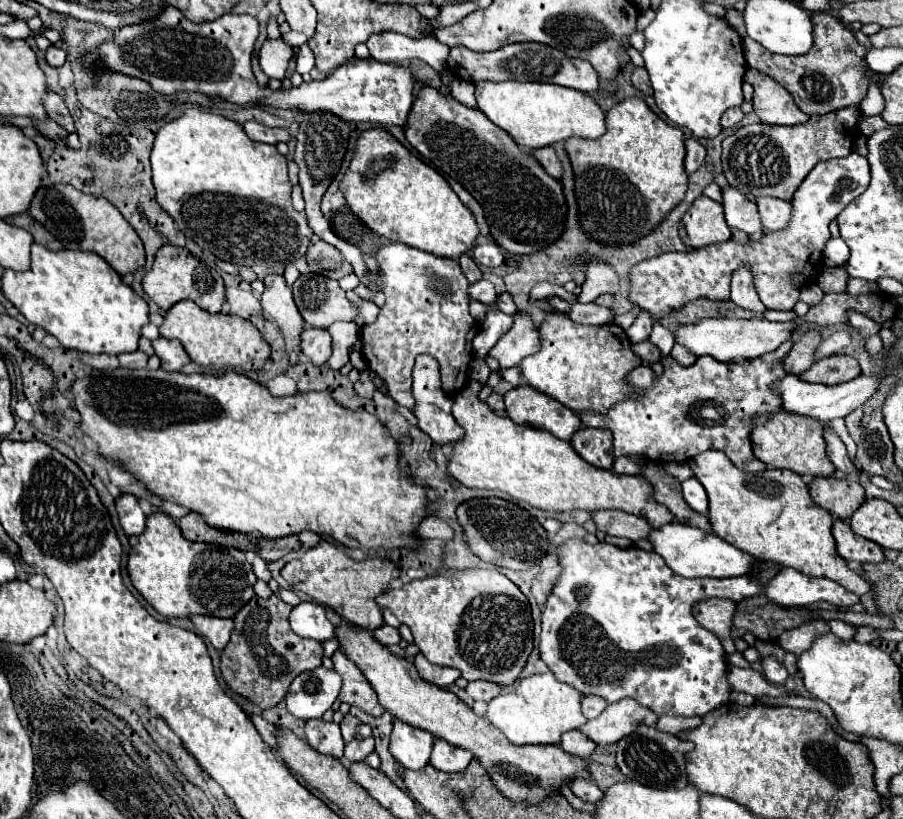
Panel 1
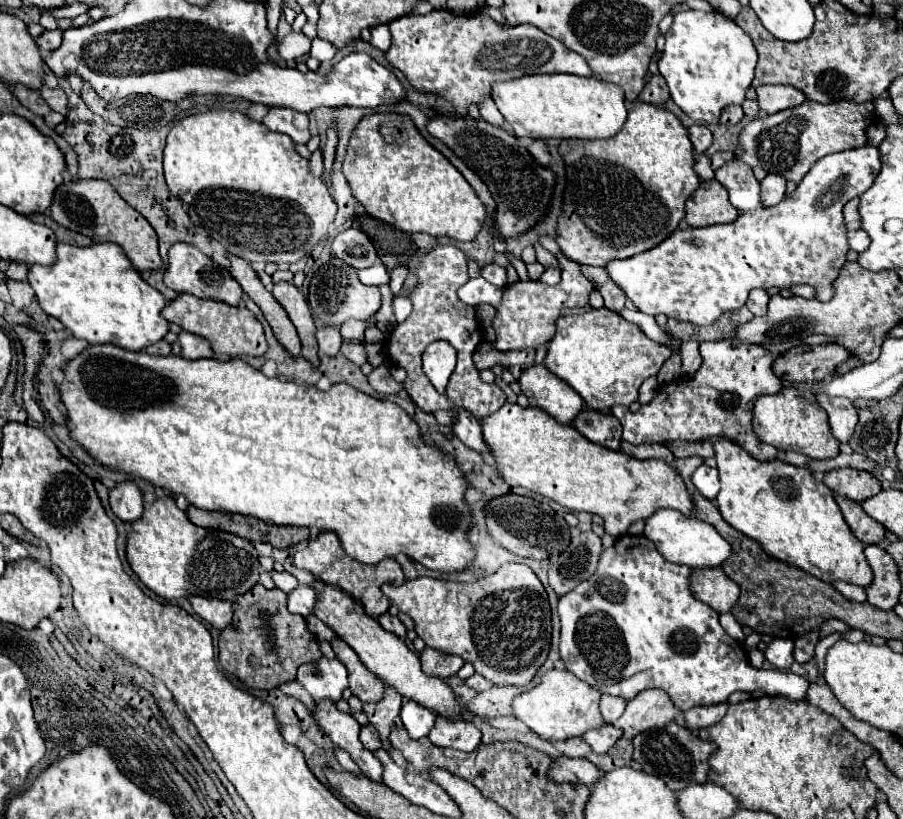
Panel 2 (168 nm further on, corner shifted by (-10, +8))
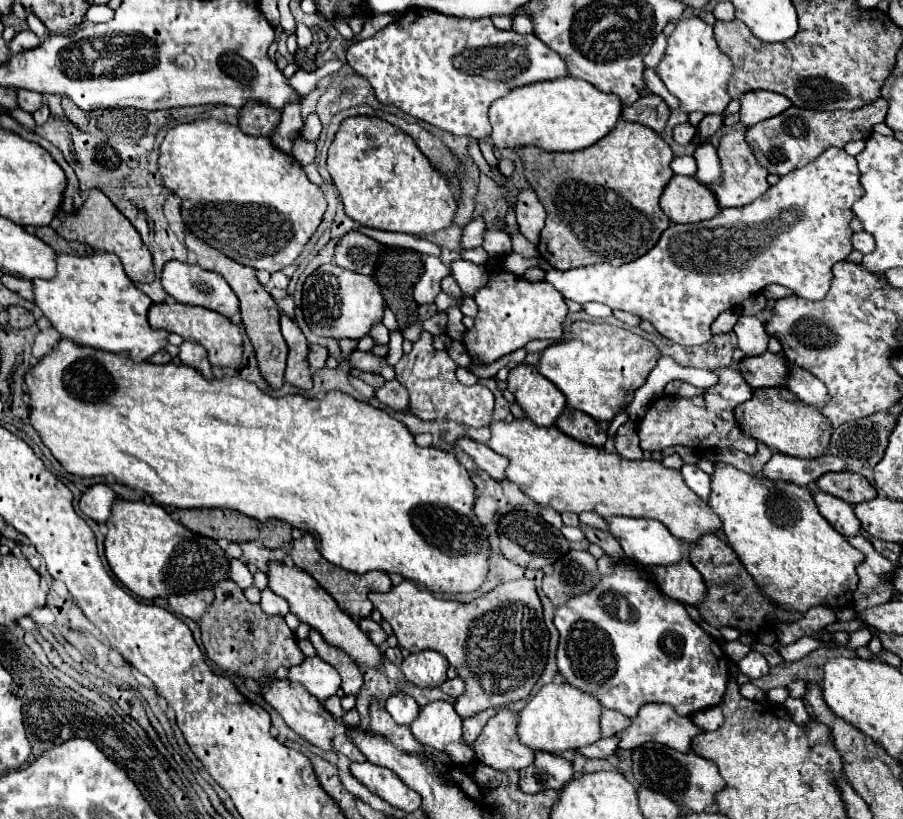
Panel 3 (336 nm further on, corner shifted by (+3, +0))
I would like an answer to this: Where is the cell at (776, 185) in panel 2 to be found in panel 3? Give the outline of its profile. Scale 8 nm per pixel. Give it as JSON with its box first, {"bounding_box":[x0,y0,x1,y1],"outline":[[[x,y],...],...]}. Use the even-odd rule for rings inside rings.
{"bounding_box":[716,132,768,208],"outline":[[[728,132],[720,140],[718,156],[720,156],[720,164],[724,168],[724,184],[720,188],[716,188],[716,198],[720,198],[720,208],[748,206],[768,190],[768,182],[766,182],[768,172],[766,172],[766,168],[760,168],[760,164],[752,156],[752,150],[744,140],[744,132]]]}

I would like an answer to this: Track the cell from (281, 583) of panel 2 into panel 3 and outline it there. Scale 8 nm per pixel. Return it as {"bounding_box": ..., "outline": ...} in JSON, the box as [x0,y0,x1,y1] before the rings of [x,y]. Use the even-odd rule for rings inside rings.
{"bounding_box":[230,560,254,590],"outline":[[[232,560],[232,576],[230,576],[242,590],[246,590],[246,588],[250,588],[252,584],[254,584],[254,578],[252,578],[252,574],[250,574],[250,570],[244,566],[244,564],[240,564],[240,560]]]}

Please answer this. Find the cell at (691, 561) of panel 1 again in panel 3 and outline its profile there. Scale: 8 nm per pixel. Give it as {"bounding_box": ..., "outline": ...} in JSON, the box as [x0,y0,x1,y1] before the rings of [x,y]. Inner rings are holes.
{"bounding_box":[608,518,692,566],"outline":[[[608,518],[608,526],[614,538],[618,538],[620,546],[624,548],[626,558],[632,562],[640,562],[644,566],[672,566],[678,564],[684,556],[688,556],[692,544],[686,540],[676,538],[662,522],[652,518]]]}

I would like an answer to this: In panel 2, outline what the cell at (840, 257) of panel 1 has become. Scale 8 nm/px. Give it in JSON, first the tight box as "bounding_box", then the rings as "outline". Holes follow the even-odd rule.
{"bounding_box":[849,230,871,252],"outline":[[[851,230],[851,232],[849,232],[849,246],[851,246],[853,250],[863,252],[865,248],[869,248],[869,244],[871,244],[871,240],[869,240],[867,232],[863,232],[863,230]]]}

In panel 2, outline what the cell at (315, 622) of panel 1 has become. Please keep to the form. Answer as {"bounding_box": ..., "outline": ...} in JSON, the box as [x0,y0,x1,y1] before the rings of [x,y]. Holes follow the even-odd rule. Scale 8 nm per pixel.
{"bounding_box":[287,584,315,618],"outline":[[[299,584],[295,590],[287,594],[287,608],[293,614],[301,614],[307,618],[313,612],[313,606],[315,606],[315,590],[311,586]]]}

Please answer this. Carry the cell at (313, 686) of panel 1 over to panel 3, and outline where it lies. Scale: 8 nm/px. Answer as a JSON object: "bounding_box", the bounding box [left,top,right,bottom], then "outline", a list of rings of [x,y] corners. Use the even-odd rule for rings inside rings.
{"bounding_box":[288,656,340,702],"outline":[[[318,656],[306,658],[300,666],[292,666],[288,680],[302,684],[320,702],[326,702],[340,688],[338,672]]]}

